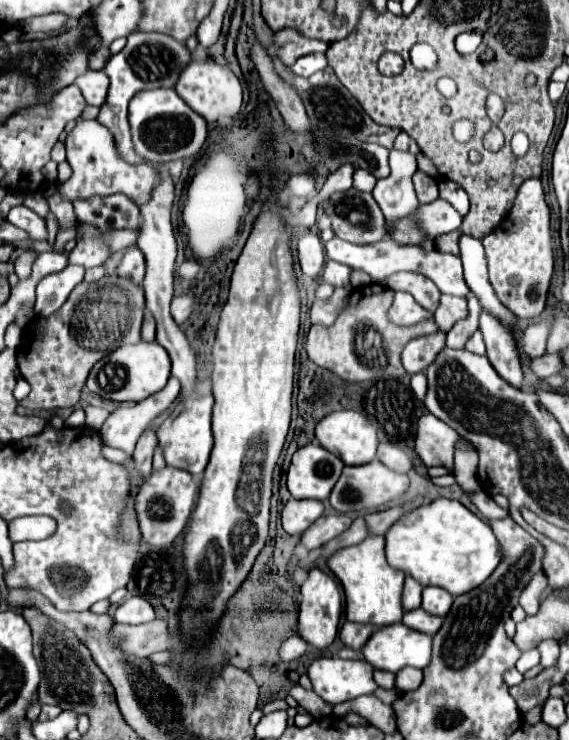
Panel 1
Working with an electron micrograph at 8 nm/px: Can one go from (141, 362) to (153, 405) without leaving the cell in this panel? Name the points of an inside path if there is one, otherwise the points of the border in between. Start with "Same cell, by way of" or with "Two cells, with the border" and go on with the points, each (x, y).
Two cells, with the border (118, 405), (128, 405), (145, 400), (148, 396), (152, 396), (152, 394), (162, 390), (171, 376)

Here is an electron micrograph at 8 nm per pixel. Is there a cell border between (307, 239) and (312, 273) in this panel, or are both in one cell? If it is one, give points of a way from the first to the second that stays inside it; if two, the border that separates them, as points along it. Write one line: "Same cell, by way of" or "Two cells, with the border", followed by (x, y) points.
Same cell, by way of (306, 256)

